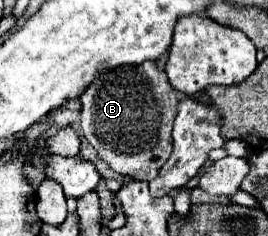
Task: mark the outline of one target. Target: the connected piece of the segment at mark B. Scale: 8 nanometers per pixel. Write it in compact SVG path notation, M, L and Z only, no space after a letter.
M158 63L116 67L90 83L82 93L80 125L84 137L116 173L152 181L172 153L172 125L178 113L178 91L170 87Z

